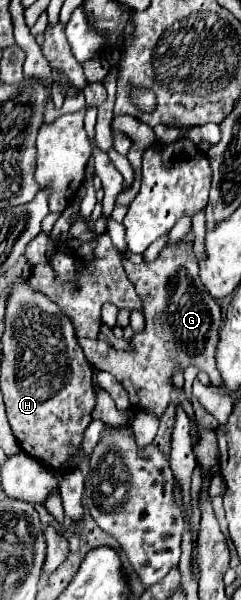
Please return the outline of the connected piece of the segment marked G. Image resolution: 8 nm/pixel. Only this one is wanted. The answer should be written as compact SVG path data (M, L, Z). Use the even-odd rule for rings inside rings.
M187 232L179 242L167 242L161 254L153 262L139 266L131 264L129 256L121 252L127 278L137 288L145 304L145 330L133 336L133 352L121 352L103 340L79 340L85 358L99 370L115 376L115 380L127 390L131 406L163 414L171 402L171 374L173 370L185 370L195 364L199 370L211 372L211 382L219 386L221 376L215 368L217 334L221 328L221 310L217 302L205 294L205 286L199 278L197 258L193 254L195 232Z

